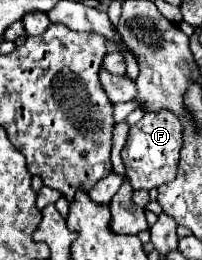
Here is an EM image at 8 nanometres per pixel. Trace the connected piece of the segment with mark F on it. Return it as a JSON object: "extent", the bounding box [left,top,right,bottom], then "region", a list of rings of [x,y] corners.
{"extent":[121,109,183,191],"region":[[[167,109],[159,113],[145,113],[145,117],[131,127],[127,143],[121,151],[125,169],[127,169],[127,179],[131,181],[133,189],[149,191],[173,181],[177,175],[181,147],[183,147],[183,125],[179,117],[175,117]]]}

